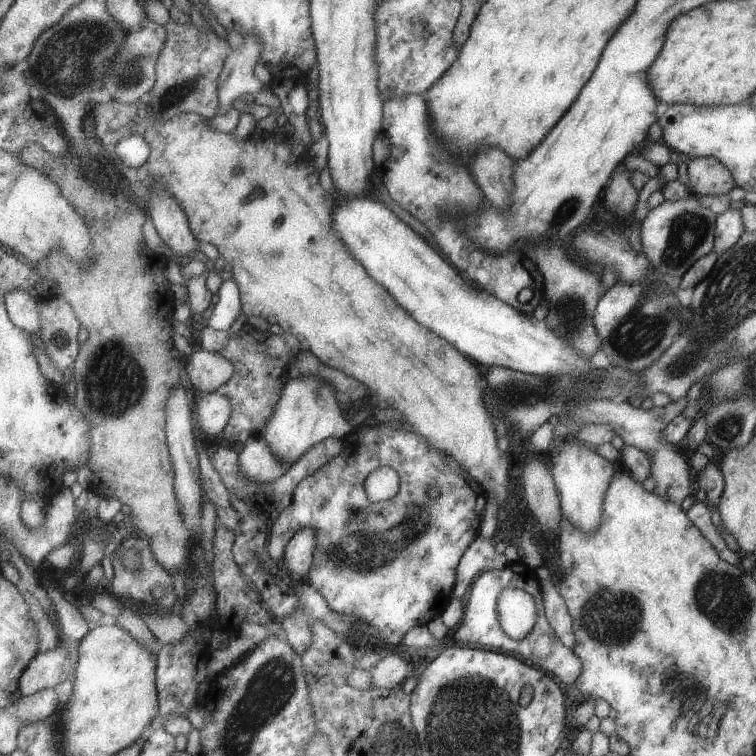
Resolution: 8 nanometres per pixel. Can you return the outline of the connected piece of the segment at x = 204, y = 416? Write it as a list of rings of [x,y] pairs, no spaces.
[[[220,391],[204,394],[196,408],[196,419],[200,430],[208,436],[220,439],[233,415],[233,402]]]

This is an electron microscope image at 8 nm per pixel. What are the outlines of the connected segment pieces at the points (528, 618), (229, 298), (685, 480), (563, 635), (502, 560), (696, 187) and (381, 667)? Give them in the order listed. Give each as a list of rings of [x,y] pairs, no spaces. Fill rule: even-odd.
[[[512,587],[501,590],[496,612],[502,630],[515,641],[522,640],[537,621],[534,597]]]
[[[234,278],[224,281],[219,295],[219,302],[214,306],[212,318],[208,323],[214,329],[230,331],[236,320],[242,316],[242,312],[245,312],[243,294],[238,281]]]
[[[683,396],[683,399],[679,401],[670,401],[665,407],[654,406],[652,409],[643,409],[641,406],[635,407],[628,402],[616,403],[598,399],[576,405],[571,409],[567,418],[583,421],[585,424],[599,425],[604,423],[612,425],[626,445],[635,446],[649,457],[651,475],[656,481],[653,492],[667,502],[672,501],[680,505],[686,496],[692,494],[689,457],[682,452],[680,446],[665,439],[665,428],[672,422],[673,418],[686,410],[686,406],[688,406],[687,396]]]
[[[538,567],[534,569],[534,572],[537,573],[542,587],[545,613],[550,626],[554,629],[558,640],[560,640],[564,646],[573,649],[575,645],[573,616],[570,616],[563,596],[559,593],[557,587],[552,584],[550,573],[546,567]]]
[[[478,536],[465,550],[456,567],[456,580],[452,596],[460,600],[466,589],[470,588],[472,578],[487,570],[504,568],[508,560],[504,553],[499,553],[491,539]]]
[[[694,157],[687,163],[690,191],[700,195],[728,195],[737,187],[734,176],[714,157]]]
[[[388,654],[375,667],[371,668],[373,688],[391,689],[402,685],[408,676],[412,676],[412,665],[399,655]]]

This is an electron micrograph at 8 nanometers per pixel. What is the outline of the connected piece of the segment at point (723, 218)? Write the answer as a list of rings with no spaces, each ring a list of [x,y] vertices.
[[[739,205],[734,209],[725,210],[722,214],[717,215],[713,251],[717,255],[721,255],[723,252],[730,250],[740,240],[744,231]]]

